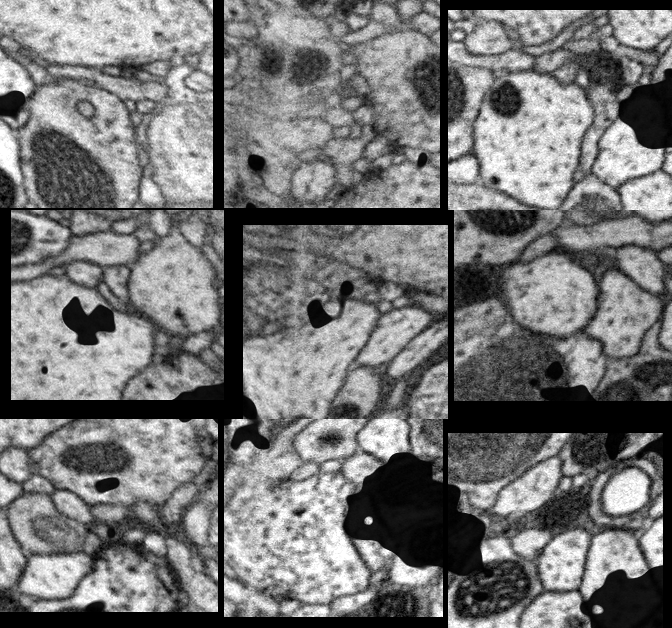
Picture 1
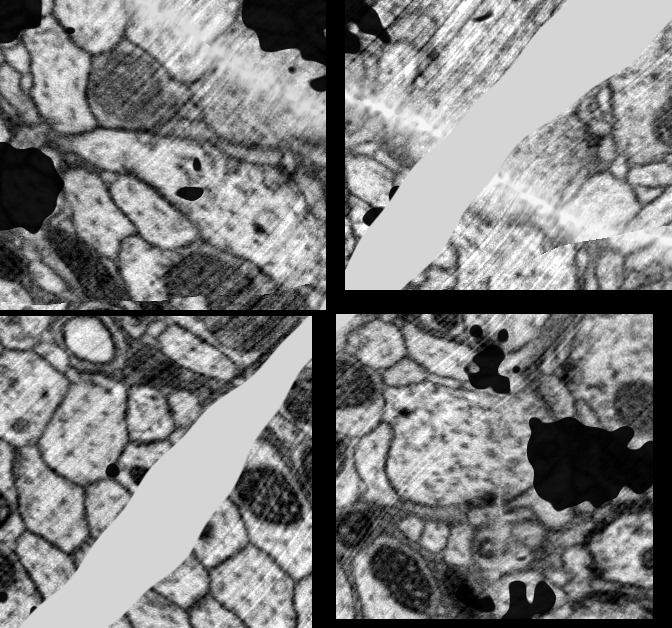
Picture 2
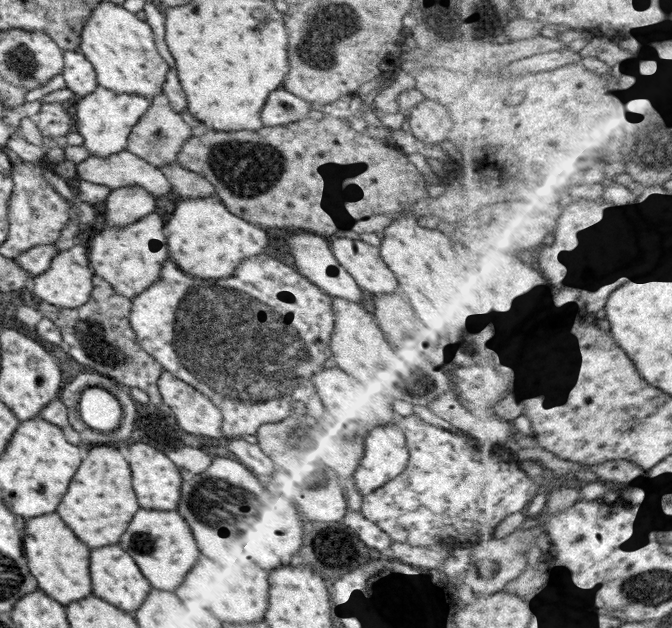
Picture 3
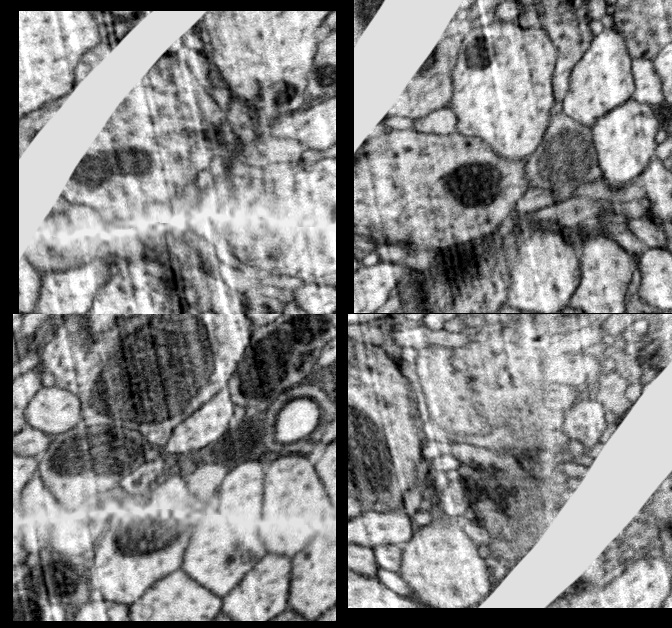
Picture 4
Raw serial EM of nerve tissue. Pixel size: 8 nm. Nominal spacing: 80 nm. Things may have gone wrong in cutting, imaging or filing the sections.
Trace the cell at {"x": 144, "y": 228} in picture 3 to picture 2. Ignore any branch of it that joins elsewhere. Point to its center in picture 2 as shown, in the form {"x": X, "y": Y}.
{"x": 98, "y": 222}

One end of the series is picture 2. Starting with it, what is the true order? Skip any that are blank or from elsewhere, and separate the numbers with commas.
2, 4, 1, 3

